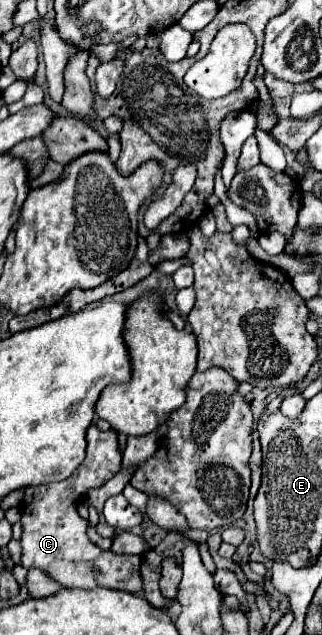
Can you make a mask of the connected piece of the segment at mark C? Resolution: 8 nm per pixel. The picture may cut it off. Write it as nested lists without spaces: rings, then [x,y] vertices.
[[[93,423],[87,429],[87,457],[75,473],[57,483],[45,483],[27,487],[21,503],[21,563],[31,569],[37,567],[55,581],[69,589],[119,589],[127,593],[139,593],[139,569],[141,557],[137,555],[113,555],[99,549],[87,537],[87,523],[77,513],[77,503],[89,489],[105,485],[121,469],[121,451],[115,431],[99,431]]]

